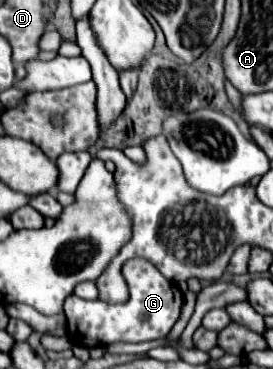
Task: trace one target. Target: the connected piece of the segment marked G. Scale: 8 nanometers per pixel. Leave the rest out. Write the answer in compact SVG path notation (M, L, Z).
M129 259L123 265L123 277L129 287L129 299L125 303L107 303L103 299L85 301L75 295L65 299L65 315L67 315L67 337L75 345L83 347L105 347L115 341L125 343L143 343L169 335L175 321L179 319L183 293L177 285L165 279L153 263L147 259Z

